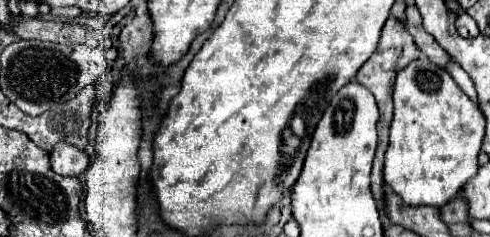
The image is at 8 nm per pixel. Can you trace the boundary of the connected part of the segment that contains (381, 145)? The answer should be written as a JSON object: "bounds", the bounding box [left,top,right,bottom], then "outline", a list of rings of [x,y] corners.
{"bounds":[356,19,420,213],"outline":[[[388,19],[384,29],[382,29],[382,37],[378,43],[378,49],[374,51],[374,55],[362,65],[362,69],[356,75],[356,81],[366,87],[378,103],[380,109],[380,119],[378,119],[378,147],[376,147],[376,155],[374,155],[374,165],[372,165],[372,195],[380,207],[380,211],[384,213],[384,203],[386,203],[386,183],[384,183],[384,175],[382,175],[382,167],[384,167],[384,151],[388,145],[388,129],[390,129],[390,121],[392,121],[392,89],[394,89],[394,81],[396,81],[396,73],[400,69],[404,69],[406,65],[410,65],[412,61],[416,61],[420,55],[420,49],[416,47],[414,39],[410,37],[410,33],[406,31],[406,27],[396,21],[396,19]]]}

